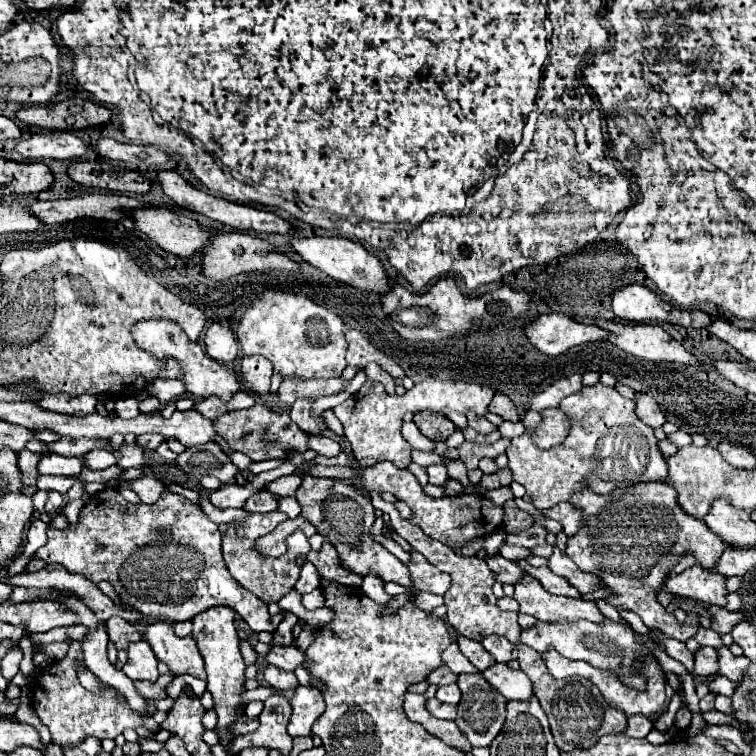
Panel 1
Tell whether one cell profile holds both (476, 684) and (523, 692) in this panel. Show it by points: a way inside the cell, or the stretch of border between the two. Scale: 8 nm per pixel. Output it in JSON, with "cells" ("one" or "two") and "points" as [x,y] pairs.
{"cells":"two","points":[[482,674],[486,681],[489,681],[490,685],[493,685],[494,689],[497,689],[509,701]]}

